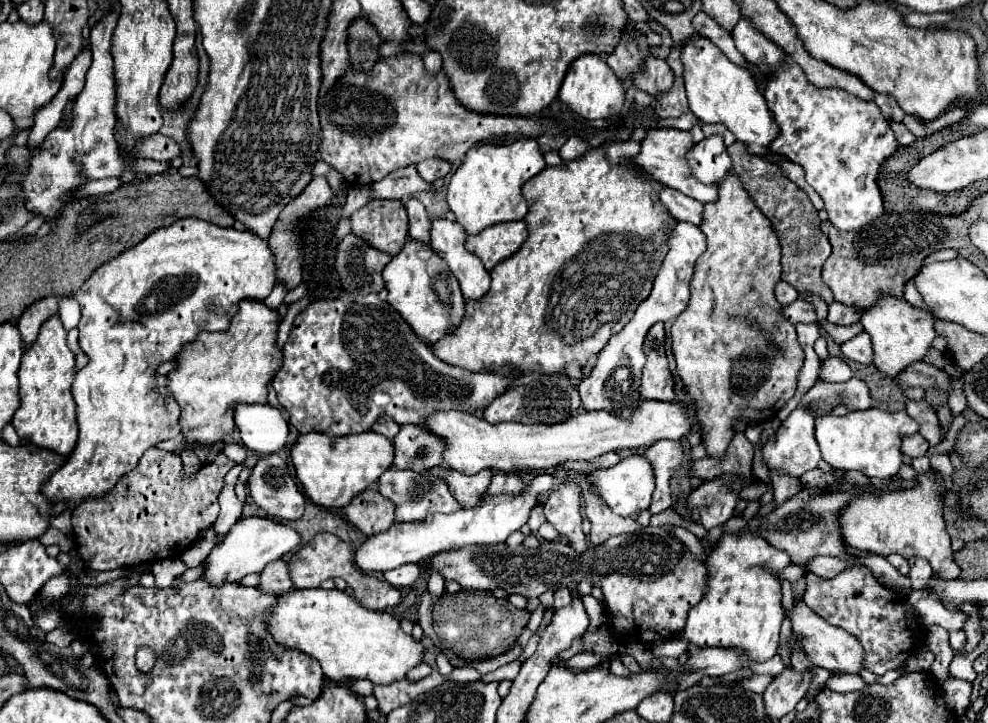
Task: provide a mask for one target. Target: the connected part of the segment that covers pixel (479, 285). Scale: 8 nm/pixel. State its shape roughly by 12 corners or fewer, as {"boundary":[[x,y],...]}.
{"boundary":[[431,219],[431,249],[459,279],[467,299],[487,293],[491,277],[465,249],[465,231]]}

